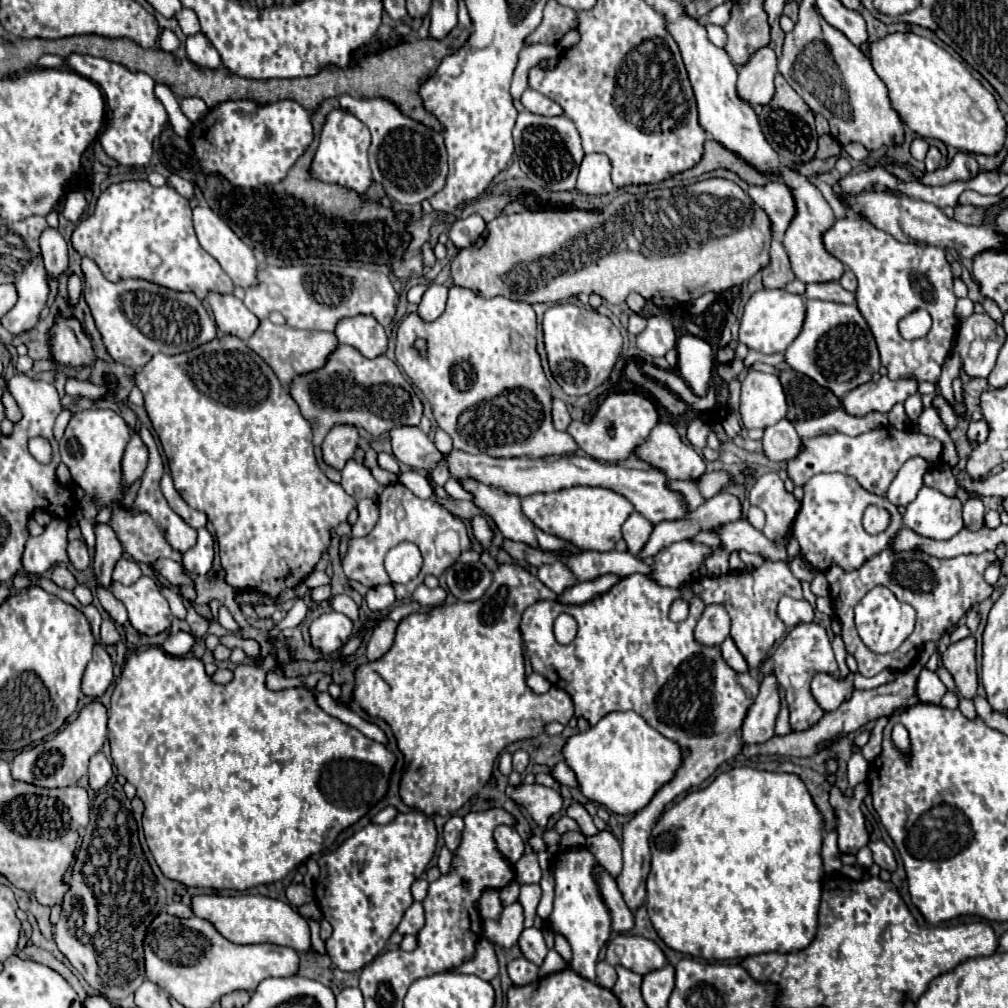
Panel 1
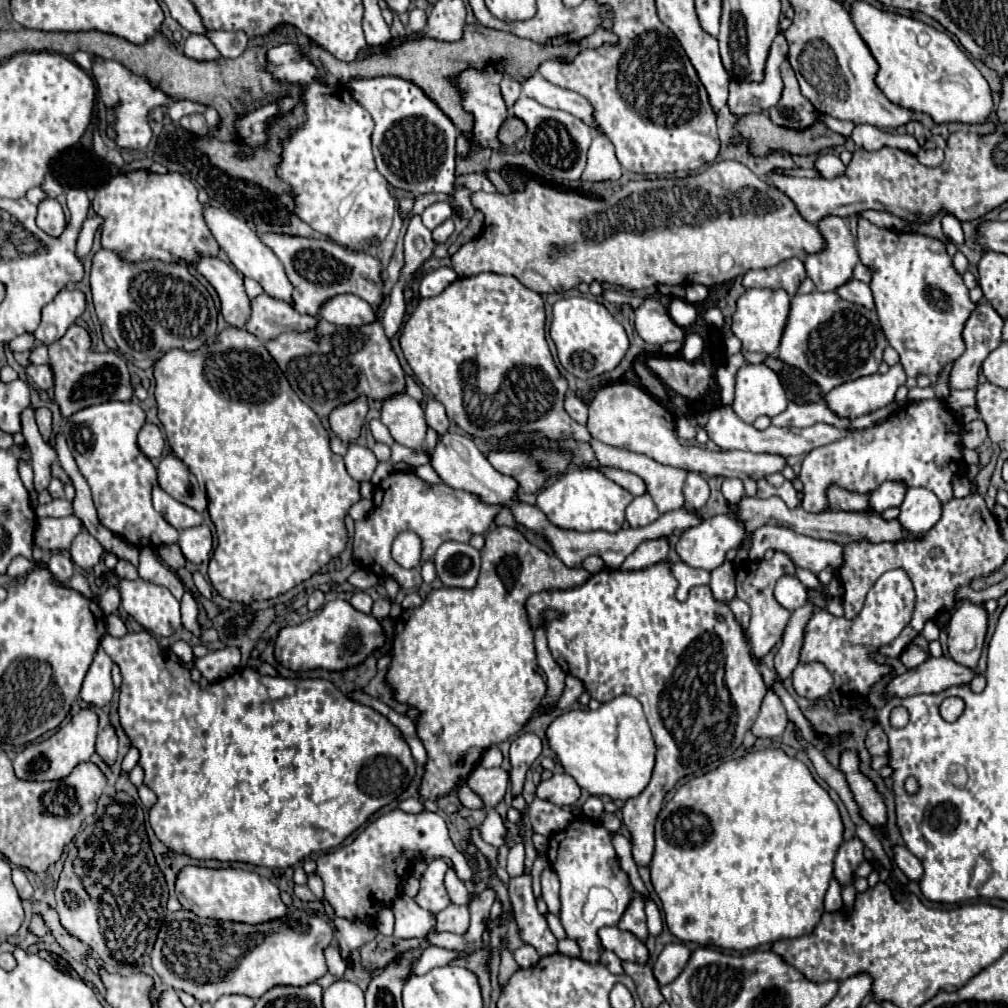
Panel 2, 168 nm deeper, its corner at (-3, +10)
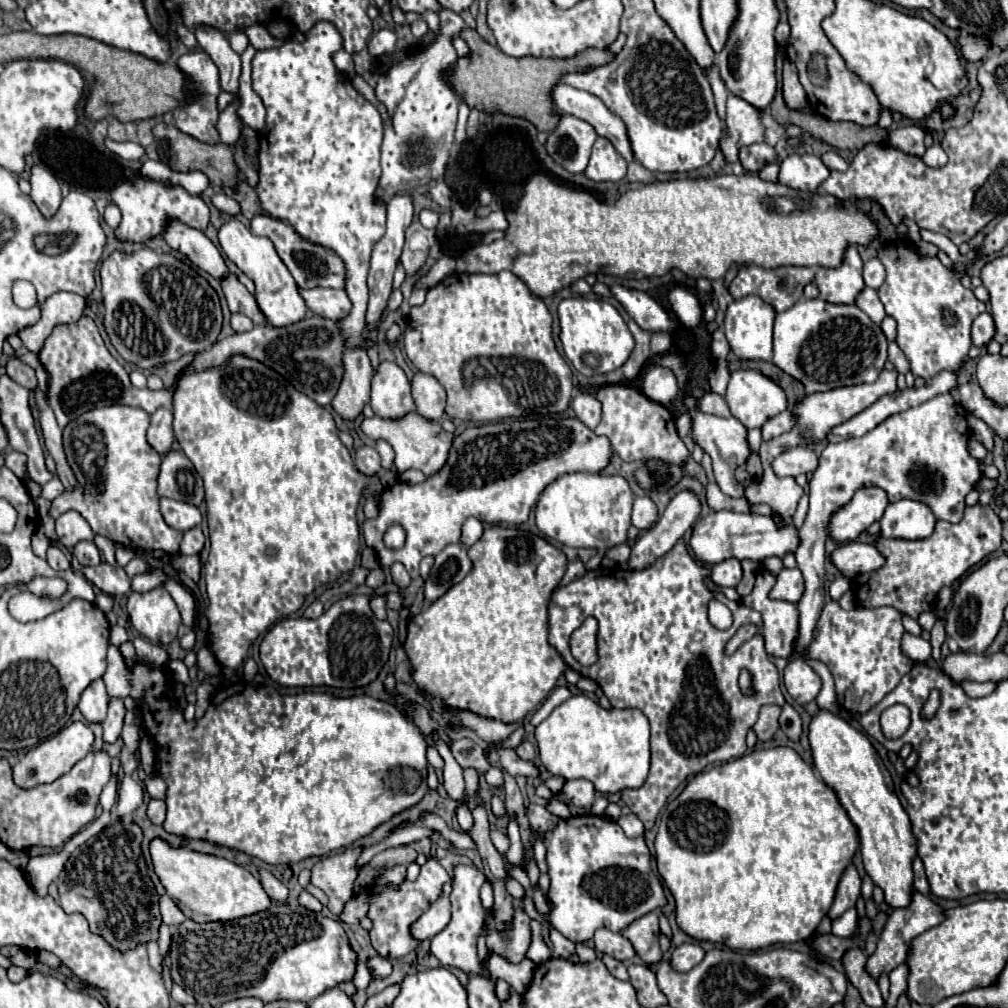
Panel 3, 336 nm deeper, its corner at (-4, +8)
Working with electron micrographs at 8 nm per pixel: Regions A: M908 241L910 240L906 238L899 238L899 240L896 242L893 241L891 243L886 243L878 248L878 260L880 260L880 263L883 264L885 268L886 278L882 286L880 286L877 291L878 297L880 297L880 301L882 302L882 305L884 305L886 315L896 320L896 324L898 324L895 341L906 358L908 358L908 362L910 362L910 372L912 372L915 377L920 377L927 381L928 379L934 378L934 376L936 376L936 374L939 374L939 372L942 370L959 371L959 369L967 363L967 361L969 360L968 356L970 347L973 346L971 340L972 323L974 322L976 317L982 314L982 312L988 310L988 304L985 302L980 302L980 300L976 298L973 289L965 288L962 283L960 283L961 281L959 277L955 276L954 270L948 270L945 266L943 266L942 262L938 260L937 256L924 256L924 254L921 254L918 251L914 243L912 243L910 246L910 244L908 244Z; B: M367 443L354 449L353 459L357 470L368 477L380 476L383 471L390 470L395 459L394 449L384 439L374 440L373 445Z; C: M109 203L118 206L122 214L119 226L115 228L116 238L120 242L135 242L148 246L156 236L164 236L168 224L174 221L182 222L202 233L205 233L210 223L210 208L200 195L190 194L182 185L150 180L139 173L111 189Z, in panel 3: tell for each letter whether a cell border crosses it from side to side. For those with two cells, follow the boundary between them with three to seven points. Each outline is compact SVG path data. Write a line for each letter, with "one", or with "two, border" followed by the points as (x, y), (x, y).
A: one
B: two, border (373, 444), (375, 451), (379, 455), (382, 471)
C: one

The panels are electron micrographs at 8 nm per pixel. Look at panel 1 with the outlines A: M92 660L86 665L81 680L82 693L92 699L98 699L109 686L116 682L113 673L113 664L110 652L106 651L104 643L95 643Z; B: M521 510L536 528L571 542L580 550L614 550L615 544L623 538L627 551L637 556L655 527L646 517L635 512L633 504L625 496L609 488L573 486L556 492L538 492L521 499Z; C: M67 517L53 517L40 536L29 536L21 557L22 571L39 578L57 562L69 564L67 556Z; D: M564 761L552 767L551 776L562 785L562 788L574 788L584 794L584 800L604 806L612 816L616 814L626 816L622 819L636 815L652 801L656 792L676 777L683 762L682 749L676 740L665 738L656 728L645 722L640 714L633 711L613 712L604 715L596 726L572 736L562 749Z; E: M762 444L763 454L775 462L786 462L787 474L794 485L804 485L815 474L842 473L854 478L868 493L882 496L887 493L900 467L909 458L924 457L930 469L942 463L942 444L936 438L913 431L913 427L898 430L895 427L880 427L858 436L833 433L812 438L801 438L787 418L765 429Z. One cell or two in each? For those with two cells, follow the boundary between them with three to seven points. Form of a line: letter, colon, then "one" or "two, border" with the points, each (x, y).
A: one
B: two, border (634, 510), (621, 525), (620, 530), (623, 537)
C: one
D: two, border (565, 760), (575, 773), (578, 790)
E: two, border (801, 438), (798, 451), (793, 457), (785, 461)

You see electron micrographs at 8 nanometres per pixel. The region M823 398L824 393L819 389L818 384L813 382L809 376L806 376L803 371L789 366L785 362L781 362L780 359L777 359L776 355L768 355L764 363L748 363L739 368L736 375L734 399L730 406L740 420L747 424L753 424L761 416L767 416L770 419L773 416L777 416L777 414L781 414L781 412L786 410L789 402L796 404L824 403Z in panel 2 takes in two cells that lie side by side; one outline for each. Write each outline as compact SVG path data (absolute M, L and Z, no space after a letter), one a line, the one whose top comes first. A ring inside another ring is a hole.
M768 355L764 363L781 382L789 402L796 404L824 403L824 393L803 371L781 362L776 355Z
M748 363L739 368L730 406L740 420L753 424L761 416L773 418L786 410L788 403L777 374L765 363Z

